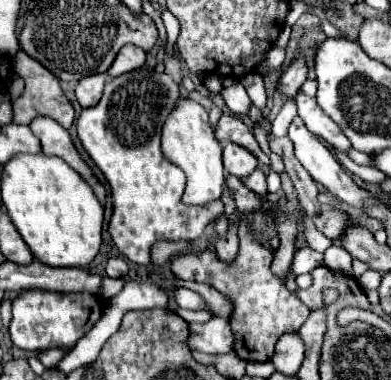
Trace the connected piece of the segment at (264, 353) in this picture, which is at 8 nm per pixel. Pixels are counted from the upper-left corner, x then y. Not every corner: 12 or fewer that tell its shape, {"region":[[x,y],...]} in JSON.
{"region":[[239,225],[233,265],[177,255],[179,279],[233,299],[235,353],[269,361],[309,317],[269,269],[273,253]]}

